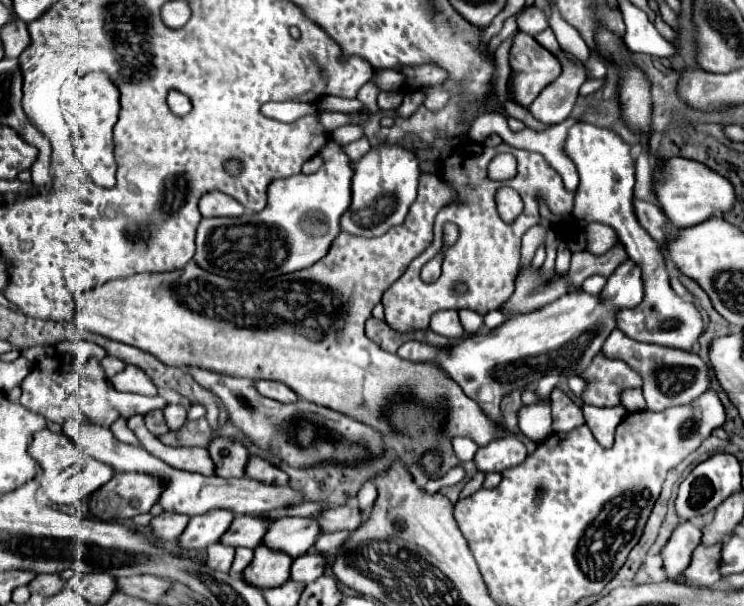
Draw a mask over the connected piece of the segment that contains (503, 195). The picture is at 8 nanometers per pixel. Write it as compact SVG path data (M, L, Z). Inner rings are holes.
M510 187L500 188L495 196L498 212L502 219L511 223L523 211L520 195Z

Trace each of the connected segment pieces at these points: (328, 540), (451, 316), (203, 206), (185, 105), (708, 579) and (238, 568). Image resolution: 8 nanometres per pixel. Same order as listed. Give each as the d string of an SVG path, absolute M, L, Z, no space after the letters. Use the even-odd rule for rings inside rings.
M324 533L321 534L314 547L317 553L328 555L328 557L334 557L333 553L343 545L343 541L349 537L349 533Z
M437 311L431 317L431 325L429 325L435 333L445 335L449 339L457 339L463 335L463 327L459 323L457 311Z
M211 191L203 195L199 201L199 211L203 217L239 217L245 213L241 203L221 191Z
M170 91L167 95L167 105L171 112L177 117L185 117L192 109L190 99L181 95L179 91Z
M699 545L693 551L691 565L685 569L685 579L697 587L711 587L721 579L719 575L719 551L721 545L713 545L713 549L705 549L705 545Z
M237 549L235 551L235 561L231 565L231 573L241 575L241 571L251 563L251 557L253 557L253 549Z

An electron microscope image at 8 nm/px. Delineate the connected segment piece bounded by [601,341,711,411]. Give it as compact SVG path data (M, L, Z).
M605 341L603 345L603 353L607 357L613 357L613 359L623 359L625 363L633 365L633 369L637 369L643 377L643 395L645 395L645 401L647 401L647 409L649 411L663 411L667 407L673 407L673 405L685 405L693 399L697 399L701 393L705 393L709 387L711 387L711 367L697 355L697 353L691 353L691 351L683 351L683 349L671 349L671 347L659 347L659 345L651 345L651 343L645 343L645 349L641 349L641 343L639 349L633 349L635 341L623 341L623 349L615 349L613 343Z

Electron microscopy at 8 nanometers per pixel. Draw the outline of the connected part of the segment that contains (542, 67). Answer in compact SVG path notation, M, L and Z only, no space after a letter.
M517 33L509 51L511 65L511 93L517 103L527 107L537 99L541 89L557 79L561 73L561 63L545 47L541 47L533 37Z

